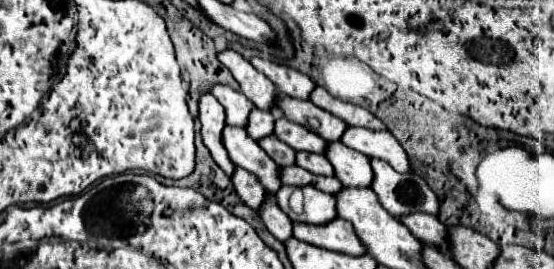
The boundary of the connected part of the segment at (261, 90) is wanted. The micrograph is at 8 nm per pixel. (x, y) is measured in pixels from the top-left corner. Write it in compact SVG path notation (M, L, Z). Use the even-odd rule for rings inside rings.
M226 49L218 53L218 61L230 69L230 73L234 75L234 79L240 83L242 93L260 109L270 111L274 107L274 97L278 95L274 85L266 79L266 75L262 75L260 71L256 71L240 53Z

